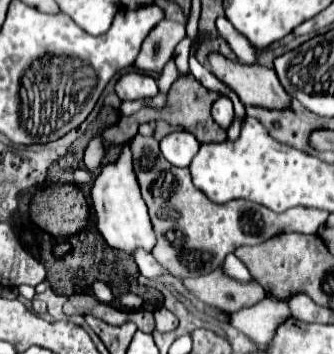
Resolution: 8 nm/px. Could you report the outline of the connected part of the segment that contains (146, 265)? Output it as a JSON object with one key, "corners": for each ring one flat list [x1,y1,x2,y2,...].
{"corners":[[139,251,135,255,135,261,139,265,141,275,145,275,147,279,159,279,159,277,167,275,167,269,161,269,161,265,155,261,155,257,149,255,147,251]]}

